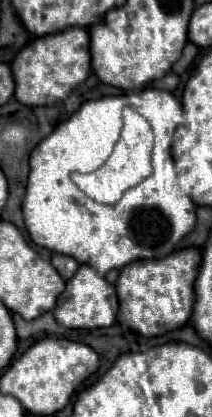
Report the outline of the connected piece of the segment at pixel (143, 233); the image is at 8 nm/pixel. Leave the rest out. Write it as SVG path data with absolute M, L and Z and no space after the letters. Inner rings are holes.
M144 88L140 92L126 92L122 96L104 96L96 100L84 102L68 120L56 126L56 130L46 136L30 154L30 176L28 176L28 186L26 186L26 196L22 202L22 214L24 214L24 224L26 230L32 238L34 244L44 246L52 252L74 256L80 264L88 264L96 268L102 276L112 270L112 268L122 268L130 264L132 260L138 258L162 258L168 256L174 246L184 238L196 222L196 206L190 200L190 196L182 194L178 184L176 184L176 170L174 162L170 156L170 142L174 136L176 126L182 124L182 106L180 102L166 90L158 88ZM130 106L138 114L144 114L144 118L150 122L152 132L154 132L154 148L152 148L152 176L144 178L138 186L126 190L126 194L120 198L120 202L108 206L108 204L98 204L90 200L72 180L72 172L94 172L100 168L108 154L114 148L114 138L120 136L120 116L122 108Z

